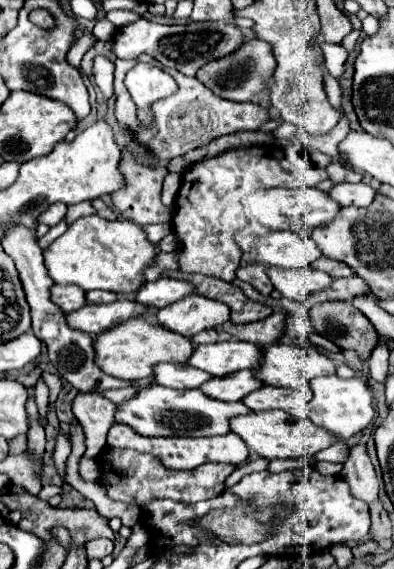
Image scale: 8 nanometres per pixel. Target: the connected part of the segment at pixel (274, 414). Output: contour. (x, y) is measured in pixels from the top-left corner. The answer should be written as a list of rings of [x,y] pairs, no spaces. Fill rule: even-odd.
[[[272,410],[272,412],[252,412],[248,416],[232,418],[232,432],[238,434],[260,458],[278,460],[278,458],[306,458],[314,456],[316,452],[328,448],[338,438],[324,428],[318,428],[308,418],[292,418],[286,412]]]

